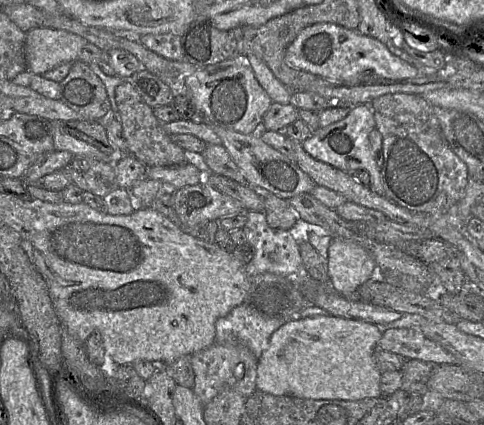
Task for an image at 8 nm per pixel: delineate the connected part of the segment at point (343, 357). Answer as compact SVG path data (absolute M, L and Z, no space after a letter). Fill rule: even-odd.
M333 315L301 317L288 321L271 336L270 344L257 365L257 390L275 396L289 396L313 400L358 401L380 398L380 377L375 352L384 332L375 324Z

